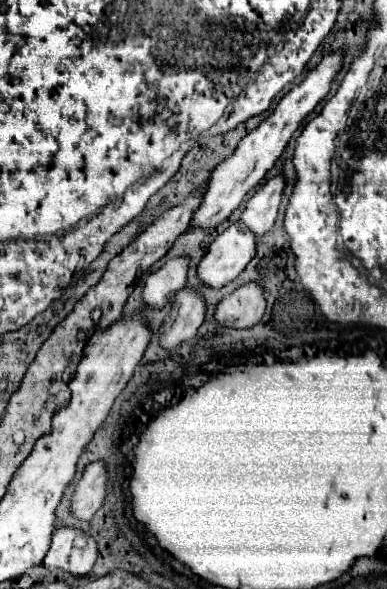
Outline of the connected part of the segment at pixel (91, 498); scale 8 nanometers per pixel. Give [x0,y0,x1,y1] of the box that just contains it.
[72,461,108,521]

